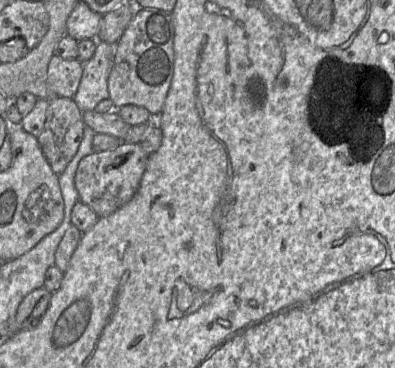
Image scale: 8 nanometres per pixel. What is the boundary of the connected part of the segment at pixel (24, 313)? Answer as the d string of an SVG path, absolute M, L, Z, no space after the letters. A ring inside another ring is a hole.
M41 287L24 297L16 313L16 332L33 328L39 323L49 306L52 293Z

